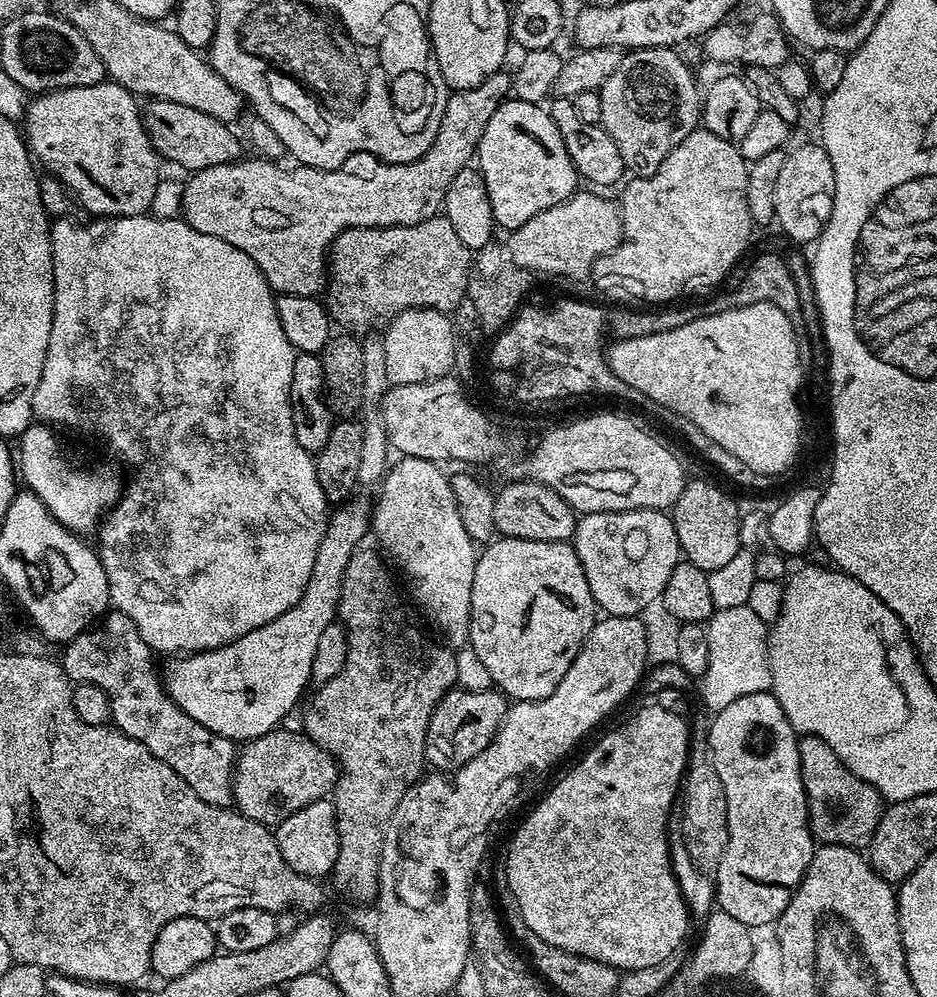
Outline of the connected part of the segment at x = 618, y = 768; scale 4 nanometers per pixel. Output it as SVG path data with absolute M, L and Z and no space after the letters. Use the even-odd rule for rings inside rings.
M648 704L645 708L640 708L632 717L629 718L628 724L624 724L621 728L616 728L613 732L608 732L588 753L585 754L584 760L580 760L540 801L536 804L536 809L525 818L520 824L520 829L516 832L516 837L512 840L512 849L508 852L508 865L506 871L508 873L508 885L514 894L514 898L518 902L518 910L522 914L522 918L526 922L526 926L530 930L534 930L534 934L538 938L542 938L542 942L550 942L550 946L558 946L562 950L566 950L575 956L585 956L587 960L597 960L603 964L609 964L612 968L617 970L631 970L644 967L658 966L660 962L673 954L676 947L685 943L684 935L688 932L688 920L690 921L690 913L688 908L684 905L684 895L680 893L680 887L676 881L676 875L672 869L672 855L668 853L668 821L673 815L672 803L677 803L678 793L682 788L682 781L686 775L688 766L688 741L690 733L688 733L688 720L675 708L672 704Z

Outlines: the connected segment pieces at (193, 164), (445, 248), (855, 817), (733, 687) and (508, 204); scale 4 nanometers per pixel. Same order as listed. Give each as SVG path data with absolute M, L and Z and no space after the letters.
M152 98L147 101L147 104L142 112L142 115L144 117L144 128L146 131L148 131L148 137L152 139L153 148L156 149L157 153L159 153L159 155L163 157L165 161L167 161L166 159L173 160L173 162L176 163L178 167L188 168L187 171L189 173L194 173L194 172L201 172L202 170L206 170L210 166L222 166L223 164L234 164L236 163L237 160L241 159L242 156L242 152L240 152L240 144L242 148L241 137L237 135L237 133L236 133L237 136L236 137L235 134L232 133L230 129L228 129L231 127L229 127L229 125L225 123L225 121L219 120L218 118L214 118L213 116L211 116L210 114L206 114L202 110L194 110L194 106L182 106L178 102L170 102L169 100L158 100Z
M437 214L418 222L414 226L398 226L397 228L347 228L345 232L340 234L336 241L332 244L330 255L328 258L328 279L326 281L326 307L337 321L340 320L344 324L349 324L351 331L361 334L368 328L368 324L372 324L375 320L387 322L392 317L405 312L408 308L437 308L439 312L451 313L451 308L456 308L460 303L465 303L466 297L469 295L469 281L474 272L474 256L469 248L462 246L462 238L458 238L458 233L454 231L454 226L450 226L450 222L444 215Z
M801 735L800 742L800 769L804 779L804 789L808 799L808 819L810 831L820 844L844 844L847 848L856 848L860 843L871 841L874 830L878 826L880 817L886 807L880 792L862 778L858 778L846 765L841 762L817 736Z
M748 605L717 609L709 624L711 642L710 662L703 676L702 698L713 713L720 712L746 694L771 691L772 671L769 668L767 623L764 623Z
M509 98L500 104L498 110L494 110L494 118L486 122L486 130L478 149L478 167L484 175L486 190L490 190L490 206L494 206L496 223L505 230L522 226L527 220L534 218L534 214L550 210L564 200L571 200L578 188L576 168L570 162L570 154L566 154L566 146L562 142L562 134L558 134L558 126L554 126L541 105L515 98Z

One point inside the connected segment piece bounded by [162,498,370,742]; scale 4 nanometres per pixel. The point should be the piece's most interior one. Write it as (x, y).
(242, 690)

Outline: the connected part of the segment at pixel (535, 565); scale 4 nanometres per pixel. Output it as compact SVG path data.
M496 538L487 545L488 548L479 553L476 558L474 570L474 590L470 594L470 622L468 623L468 644L482 658L486 670L490 670L492 683L505 697L513 701L541 700L546 698L562 682L566 670L574 662L574 658L580 653L580 647L588 636L588 631L598 619L598 607L596 600L591 594L590 585L586 574L583 572L582 562L571 543L559 540L558 542L538 542L537 540L519 540L518 538Z

